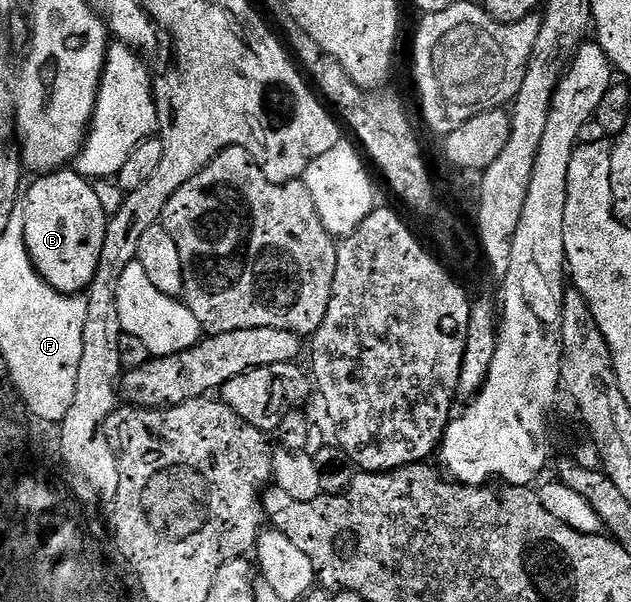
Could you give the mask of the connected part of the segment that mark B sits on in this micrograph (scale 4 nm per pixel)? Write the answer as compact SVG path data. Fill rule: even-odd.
M75 169L57 170L35 181L32 187L27 187L22 198L26 216L24 239L30 260L46 284L59 294L83 295L94 280L94 272L98 272L110 215L102 212L93 183L77 174Z

